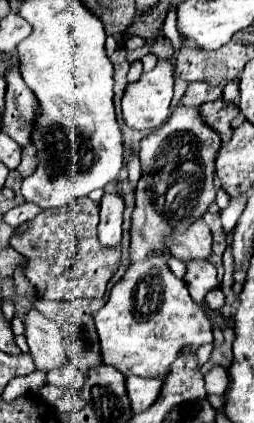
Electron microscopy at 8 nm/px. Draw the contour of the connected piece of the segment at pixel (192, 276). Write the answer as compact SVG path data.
M193 260L187 264L187 274L185 274L185 284L189 288L191 298L201 304L201 298L205 298L207 292L213 288L219 288L221 282L217 280L217 270L211 262L205 260Z

